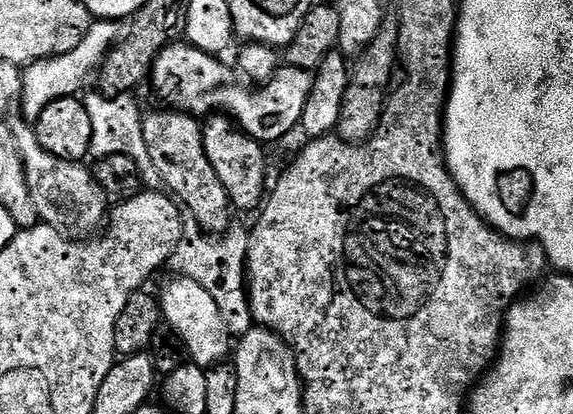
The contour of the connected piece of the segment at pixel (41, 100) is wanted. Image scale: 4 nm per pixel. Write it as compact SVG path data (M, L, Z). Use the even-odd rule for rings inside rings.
M96 19L85 34L85 38L69 54L52 56L49 60L38 60L22 69L23 89L19 95L18 107L23 108L22 119L34 122L39 119L41 110L49 102L57 102L66 96L75 96L83 88L87 79L94 77L102 68L104 60L115 47L121 36L121 28L116 21Z

